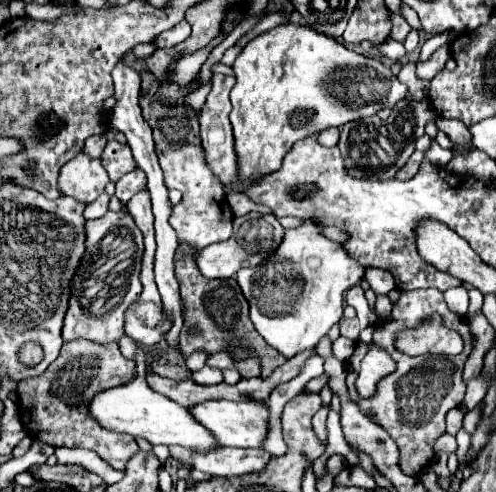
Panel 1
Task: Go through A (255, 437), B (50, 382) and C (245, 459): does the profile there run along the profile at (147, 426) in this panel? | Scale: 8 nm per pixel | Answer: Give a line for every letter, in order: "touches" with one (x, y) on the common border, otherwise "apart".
A: touches (202, 426)
B: touches (105, 389)
C: touches (191, 447)

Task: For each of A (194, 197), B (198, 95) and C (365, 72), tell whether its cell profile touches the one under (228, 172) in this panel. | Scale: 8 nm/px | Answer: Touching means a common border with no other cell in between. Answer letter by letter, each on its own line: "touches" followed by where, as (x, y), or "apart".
A: touches (209, 169)
B: touches (206, 96)
C: touches (233, 134)

